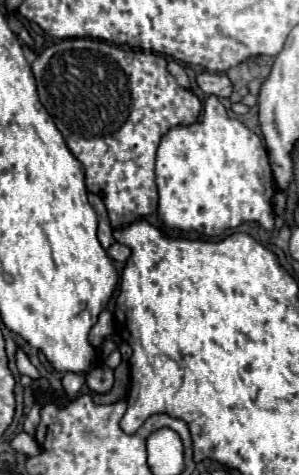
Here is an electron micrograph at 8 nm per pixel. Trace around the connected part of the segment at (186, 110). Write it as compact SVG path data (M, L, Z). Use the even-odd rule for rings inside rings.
M64 39L46 47L44 53L36 57L32 73L42 105L52 115L72 155L84 165L86 187L104 199L112 227L118 229L152 215L158 209L158 187L154 185L158 143L174 125L198 121L202 111L202 107L172 107L172 75L166 69L166 59L154 53L124 51L98 39Z

